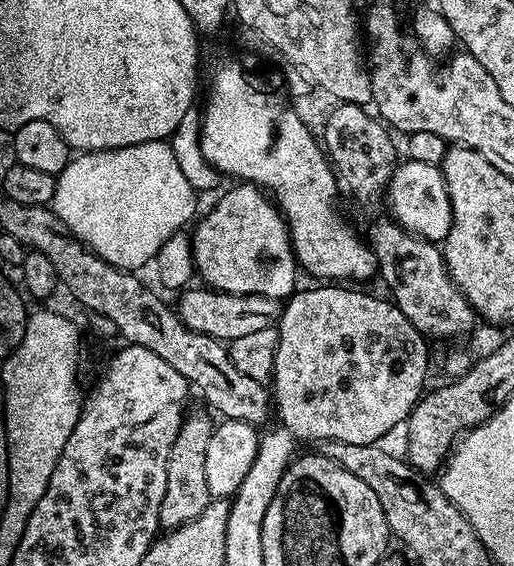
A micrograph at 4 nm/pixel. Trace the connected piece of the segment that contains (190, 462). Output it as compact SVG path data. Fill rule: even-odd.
M205 408L193 409L183 416L180 431L172 443L172 451L168 451L168 483L158 516L159 526L166 531L180 527L184 523L192 523L192 519L196 519L196 515L200 515L200 511L204 511L204 507L208 507L212 500L208 491L206 460L208 443L212 439L216 421Z

